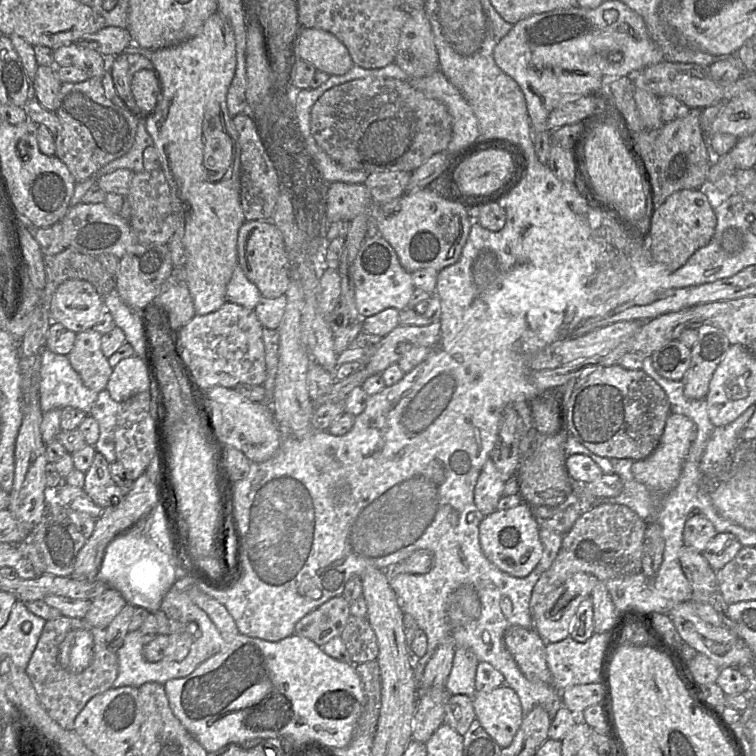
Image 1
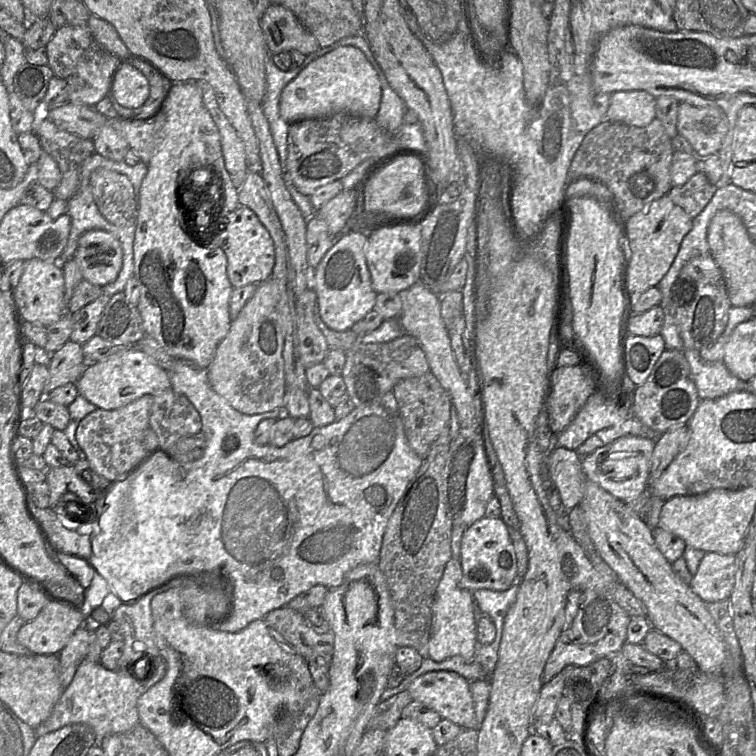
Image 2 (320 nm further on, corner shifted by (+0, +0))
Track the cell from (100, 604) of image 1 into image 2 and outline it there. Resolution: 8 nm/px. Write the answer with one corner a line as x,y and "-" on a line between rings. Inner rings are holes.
48,601
35,619
20,628
17,640
33,654
59,655
85,619
81,611

